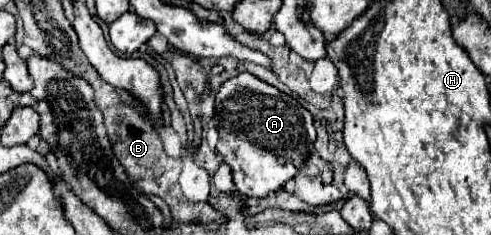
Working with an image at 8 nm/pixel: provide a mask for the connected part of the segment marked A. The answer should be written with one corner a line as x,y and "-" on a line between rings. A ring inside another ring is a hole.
240,72
220,86
216,94
214,122
220,134
216,146
218,154
222,154
224,162
232,168
238,192
254,198
264,198
294,178
298,168
310,156
316,140
312,114
298,104
298,100
260,82
250,72
-
272,158
288,158
288,162
278,164
272,162

